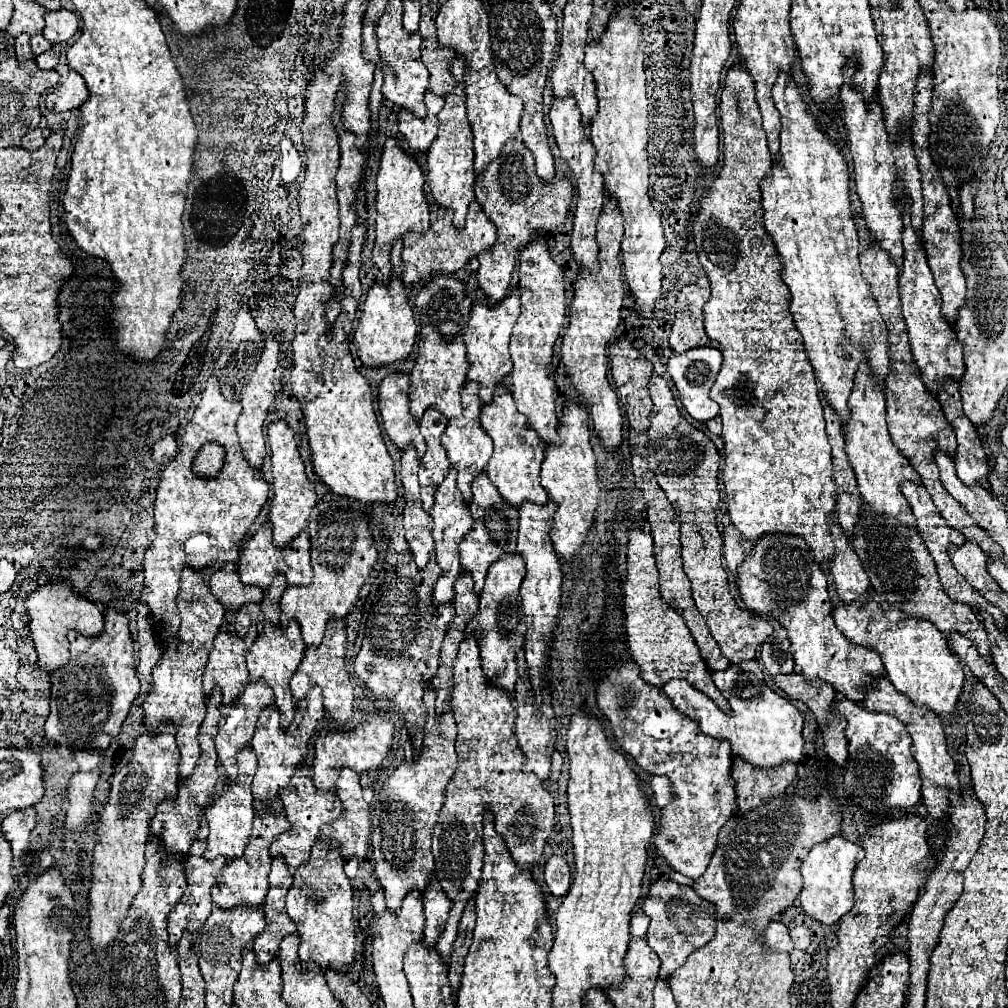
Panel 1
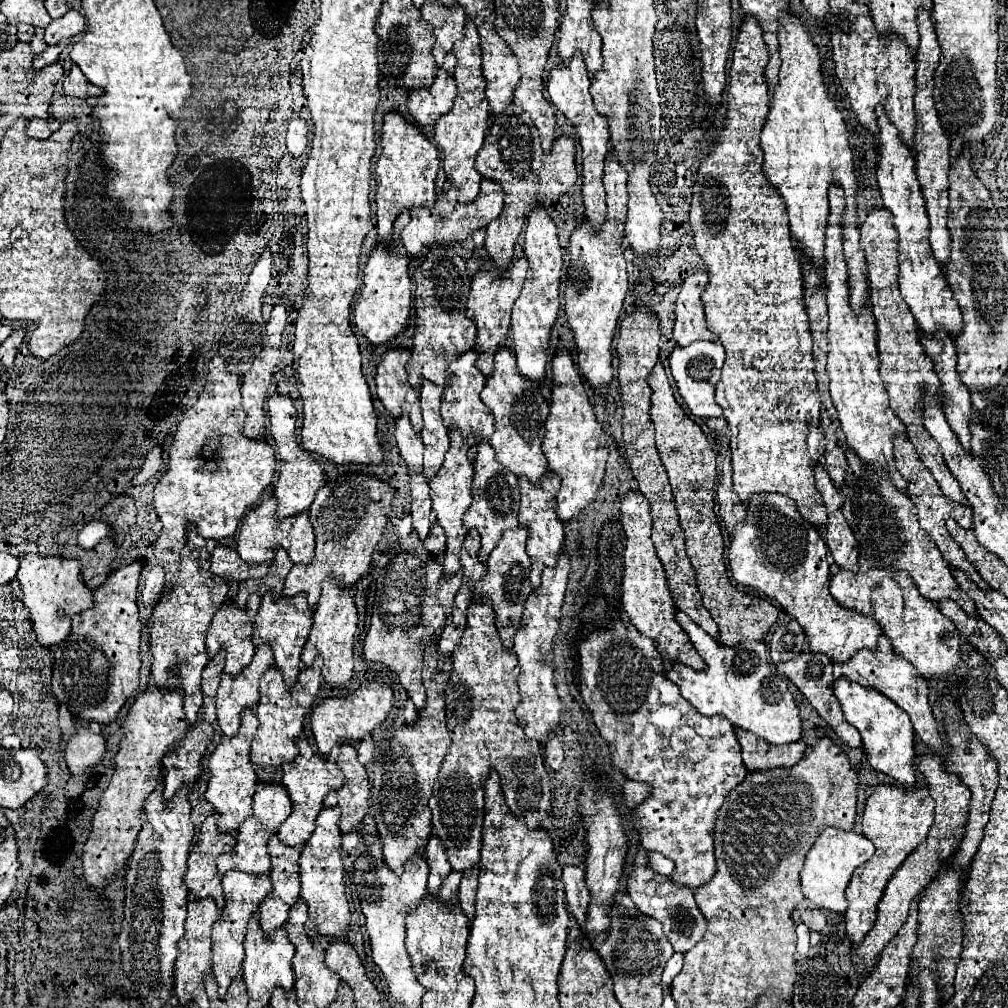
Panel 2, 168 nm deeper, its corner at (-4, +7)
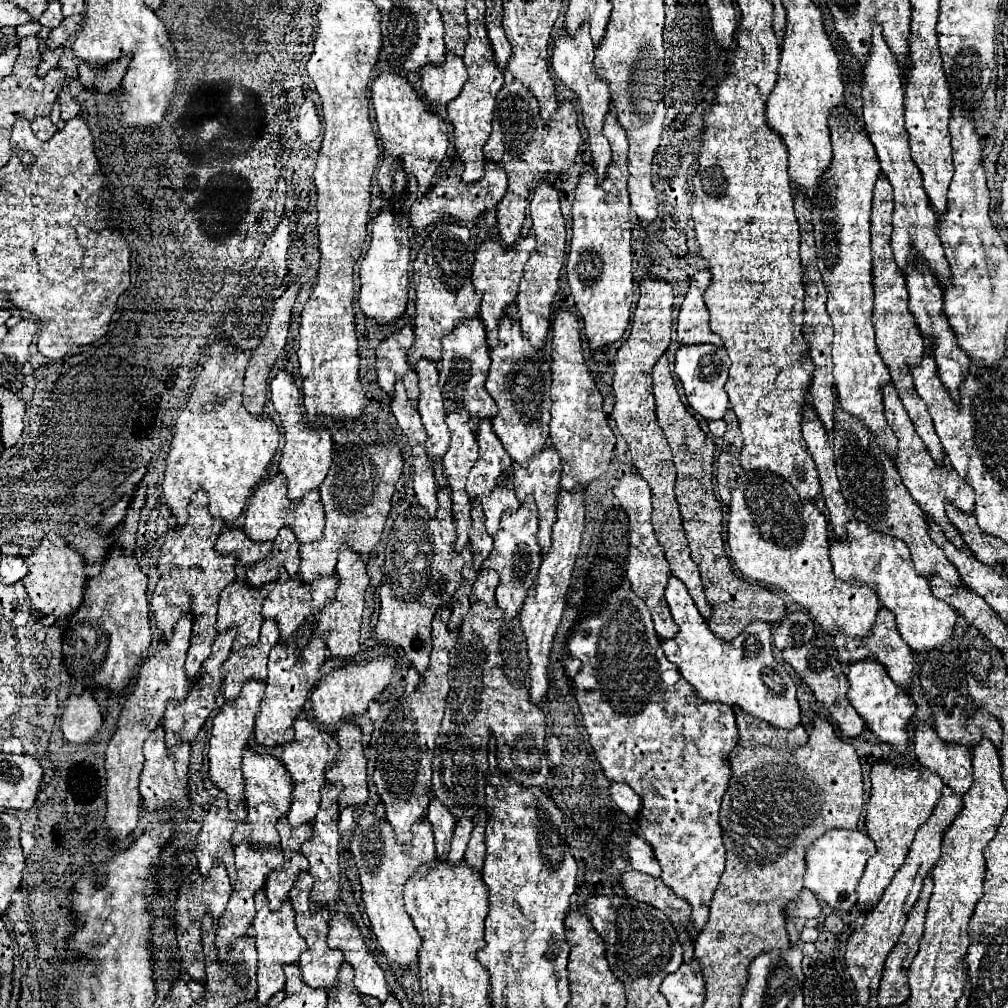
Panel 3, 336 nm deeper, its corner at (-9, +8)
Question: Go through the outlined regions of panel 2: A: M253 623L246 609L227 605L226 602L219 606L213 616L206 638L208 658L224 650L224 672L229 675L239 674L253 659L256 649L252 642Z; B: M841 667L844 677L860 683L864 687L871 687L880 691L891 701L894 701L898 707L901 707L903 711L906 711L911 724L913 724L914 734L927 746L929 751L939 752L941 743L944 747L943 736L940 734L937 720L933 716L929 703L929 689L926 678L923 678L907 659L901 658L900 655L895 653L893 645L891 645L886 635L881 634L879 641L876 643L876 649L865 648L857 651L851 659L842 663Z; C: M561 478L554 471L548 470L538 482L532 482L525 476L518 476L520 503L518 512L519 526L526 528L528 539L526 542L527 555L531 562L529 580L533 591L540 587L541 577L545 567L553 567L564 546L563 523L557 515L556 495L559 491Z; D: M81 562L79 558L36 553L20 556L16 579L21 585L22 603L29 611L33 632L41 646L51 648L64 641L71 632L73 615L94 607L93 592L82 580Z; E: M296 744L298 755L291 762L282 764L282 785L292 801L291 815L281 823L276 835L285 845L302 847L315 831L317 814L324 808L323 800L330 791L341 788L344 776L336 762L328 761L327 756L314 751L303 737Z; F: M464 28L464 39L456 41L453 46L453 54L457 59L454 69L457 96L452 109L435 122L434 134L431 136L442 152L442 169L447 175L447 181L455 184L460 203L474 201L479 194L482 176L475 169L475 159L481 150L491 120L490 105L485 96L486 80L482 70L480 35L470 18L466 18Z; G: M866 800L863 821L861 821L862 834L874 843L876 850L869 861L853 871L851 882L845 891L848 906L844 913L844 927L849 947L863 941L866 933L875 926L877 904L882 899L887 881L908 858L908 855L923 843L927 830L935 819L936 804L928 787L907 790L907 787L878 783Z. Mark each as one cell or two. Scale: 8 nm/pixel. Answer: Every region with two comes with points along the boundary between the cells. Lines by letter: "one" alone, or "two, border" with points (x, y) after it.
A: one
B: one
C: one
D: one
E: one
F: one
G: one

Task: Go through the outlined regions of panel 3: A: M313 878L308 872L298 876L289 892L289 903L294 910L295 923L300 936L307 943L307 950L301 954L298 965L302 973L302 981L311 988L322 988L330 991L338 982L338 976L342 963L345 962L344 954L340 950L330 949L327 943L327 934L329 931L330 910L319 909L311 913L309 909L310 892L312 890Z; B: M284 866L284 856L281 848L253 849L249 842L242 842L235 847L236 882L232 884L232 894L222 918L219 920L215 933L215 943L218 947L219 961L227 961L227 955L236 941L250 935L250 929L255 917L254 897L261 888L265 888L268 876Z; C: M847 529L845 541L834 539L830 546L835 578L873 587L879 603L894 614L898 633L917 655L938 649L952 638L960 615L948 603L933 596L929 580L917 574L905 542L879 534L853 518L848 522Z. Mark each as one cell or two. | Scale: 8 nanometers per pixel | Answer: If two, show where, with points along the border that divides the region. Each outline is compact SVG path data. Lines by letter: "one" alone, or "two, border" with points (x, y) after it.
A: one
B: one
C: one

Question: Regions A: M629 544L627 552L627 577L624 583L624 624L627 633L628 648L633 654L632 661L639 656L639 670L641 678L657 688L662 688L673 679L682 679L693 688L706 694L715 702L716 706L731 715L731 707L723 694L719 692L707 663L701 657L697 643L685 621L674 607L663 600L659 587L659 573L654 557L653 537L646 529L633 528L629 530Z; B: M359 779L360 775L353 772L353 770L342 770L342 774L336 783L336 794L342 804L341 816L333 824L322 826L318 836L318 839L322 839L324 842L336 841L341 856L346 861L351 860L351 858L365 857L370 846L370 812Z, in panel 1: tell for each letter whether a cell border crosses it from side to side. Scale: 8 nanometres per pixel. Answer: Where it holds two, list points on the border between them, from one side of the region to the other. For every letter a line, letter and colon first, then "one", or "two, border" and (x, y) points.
A: one
B: one

